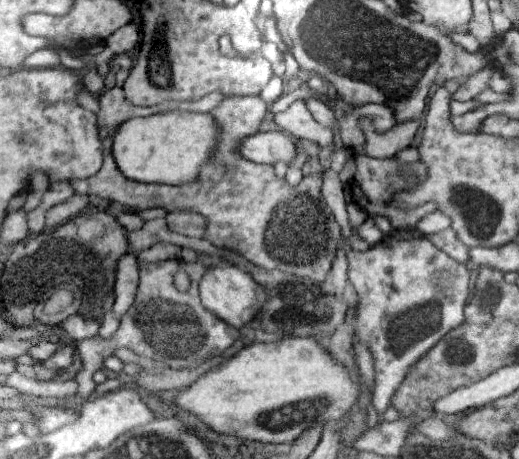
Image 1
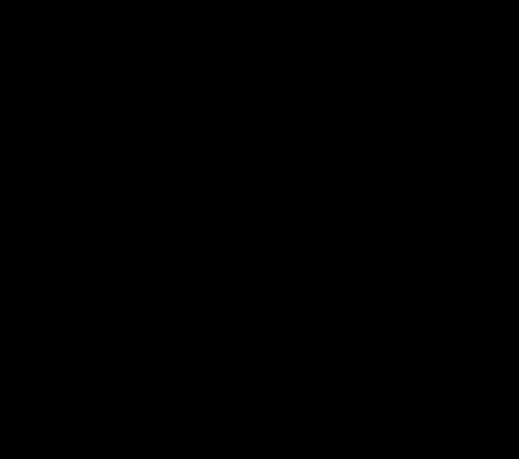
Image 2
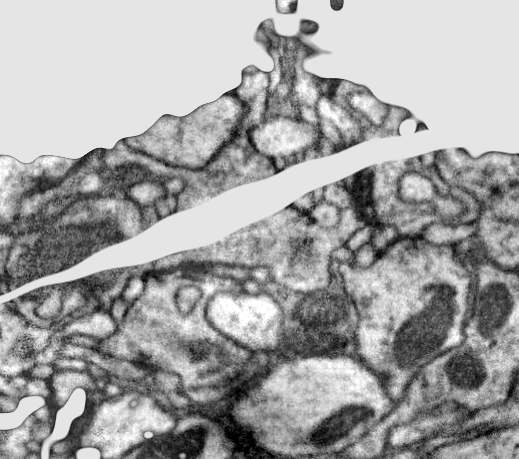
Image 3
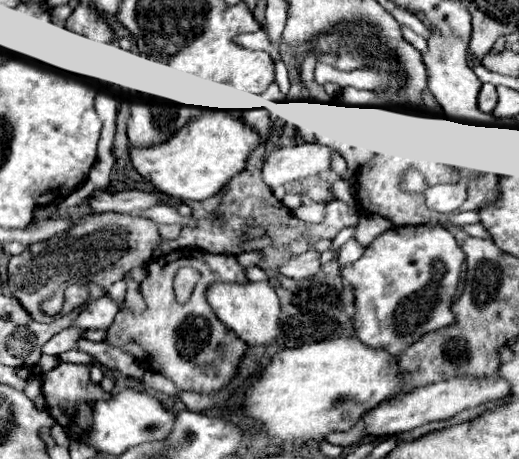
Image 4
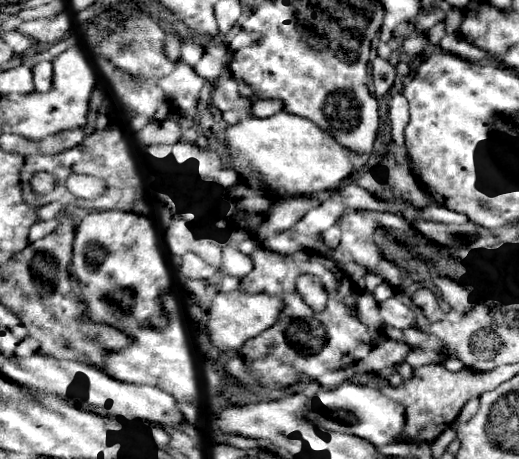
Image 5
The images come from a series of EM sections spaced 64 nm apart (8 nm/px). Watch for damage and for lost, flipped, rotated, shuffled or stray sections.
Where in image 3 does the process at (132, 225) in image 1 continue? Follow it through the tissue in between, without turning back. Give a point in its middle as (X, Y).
(148, 190)

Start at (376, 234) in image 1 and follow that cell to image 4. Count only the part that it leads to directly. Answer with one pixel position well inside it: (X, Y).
(351, 251)

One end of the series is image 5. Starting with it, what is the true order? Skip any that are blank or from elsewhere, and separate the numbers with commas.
5, 4, 3, 1

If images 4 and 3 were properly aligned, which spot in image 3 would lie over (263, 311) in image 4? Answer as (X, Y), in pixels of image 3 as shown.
(271, 325)

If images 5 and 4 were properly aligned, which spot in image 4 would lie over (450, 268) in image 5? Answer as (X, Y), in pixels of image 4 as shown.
(55, 264)

